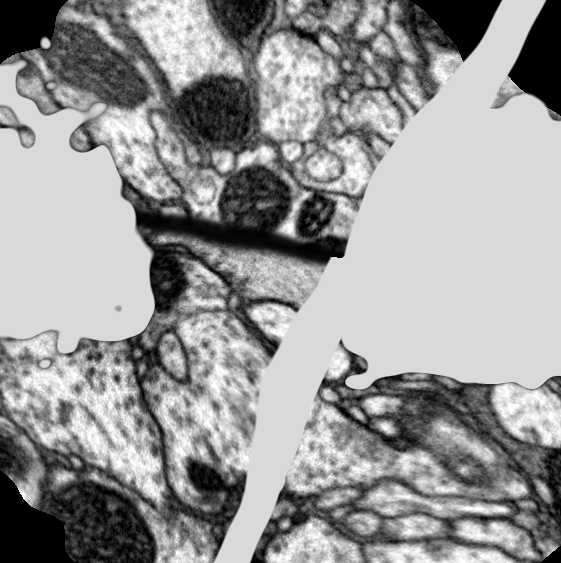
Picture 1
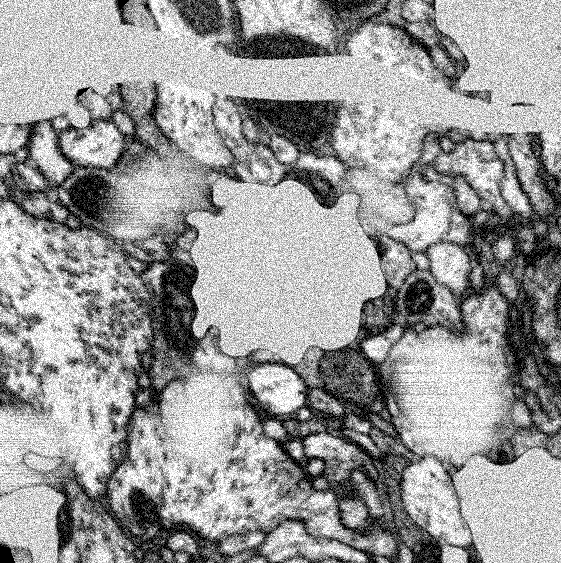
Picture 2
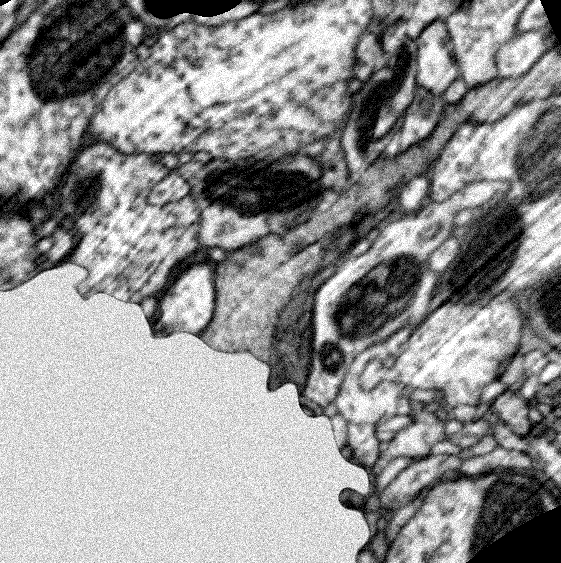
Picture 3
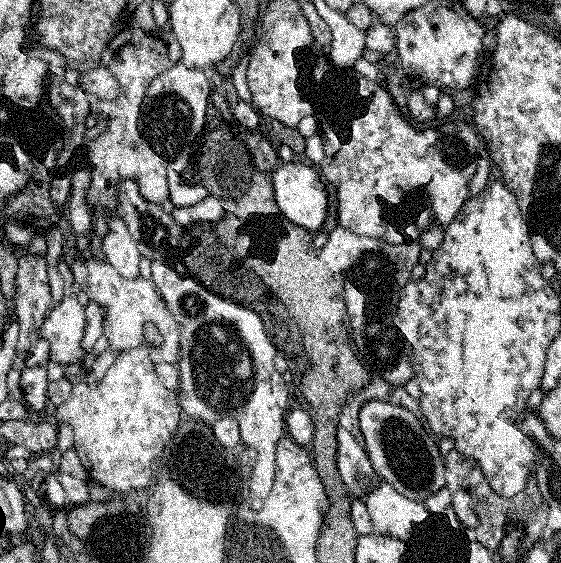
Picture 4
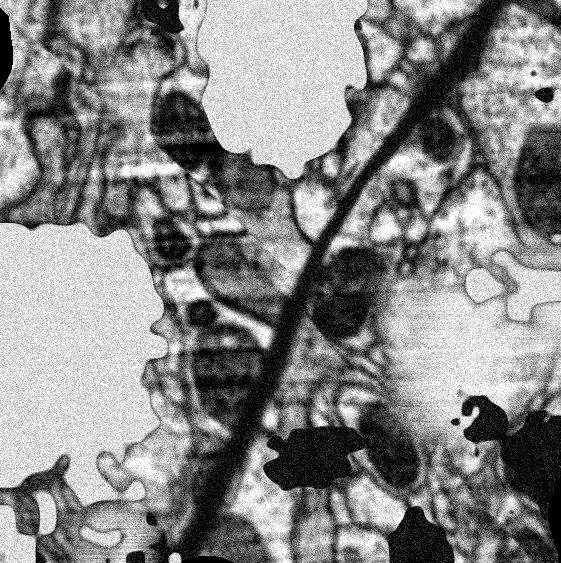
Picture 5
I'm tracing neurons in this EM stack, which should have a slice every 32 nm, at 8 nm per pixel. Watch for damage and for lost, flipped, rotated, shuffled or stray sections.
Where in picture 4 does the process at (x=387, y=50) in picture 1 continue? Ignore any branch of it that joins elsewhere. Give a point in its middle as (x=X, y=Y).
(x=13, y=379)

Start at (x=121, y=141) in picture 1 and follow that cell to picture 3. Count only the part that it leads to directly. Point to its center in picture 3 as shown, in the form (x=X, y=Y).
(x=548, y=141)

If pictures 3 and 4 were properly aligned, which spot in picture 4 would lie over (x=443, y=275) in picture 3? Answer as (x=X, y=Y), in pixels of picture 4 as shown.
(x=207, y=430)

